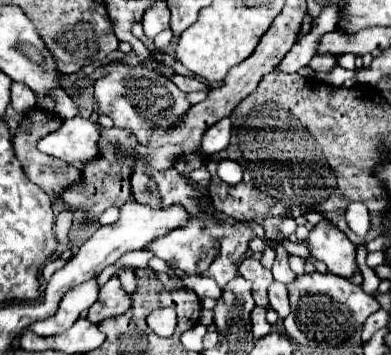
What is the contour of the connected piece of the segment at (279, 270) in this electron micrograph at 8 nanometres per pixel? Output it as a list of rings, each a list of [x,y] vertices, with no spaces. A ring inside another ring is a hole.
[[[276,244],[274,250],[276,250],[276,262],[274,262],[274,266],[272,266],[274,280],[278,280],[278,282],[282,282],[282,284],[294,282],[294,280],[296,280],[296,274],[294,274],[294,272],[290,270],[290,266],[288,266],[288,252],[286,252],[286,248],[284,248],[282,244]]]

